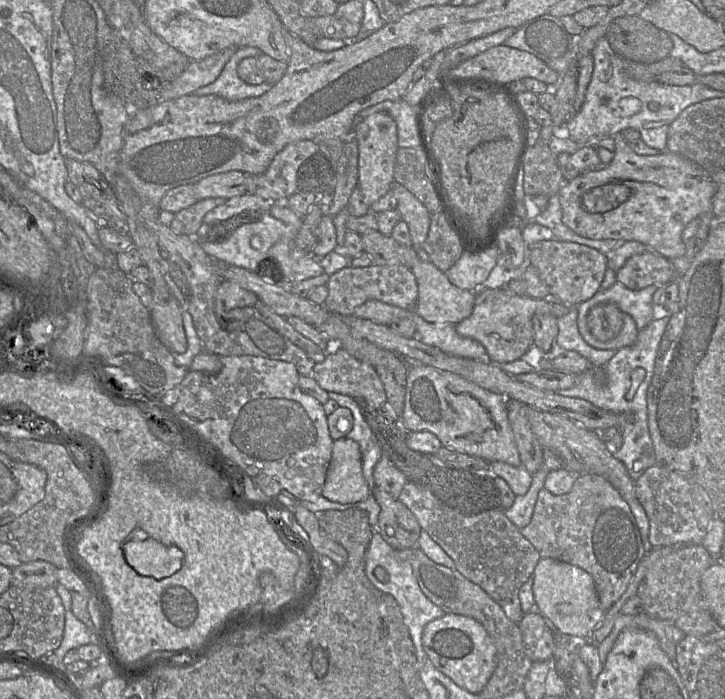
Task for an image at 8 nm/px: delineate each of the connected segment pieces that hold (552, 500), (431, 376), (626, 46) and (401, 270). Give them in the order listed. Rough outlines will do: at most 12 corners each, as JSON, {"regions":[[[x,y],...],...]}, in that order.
{"regions":[[[610,482],[543,488],[519,532],[594,580],[605,612],[649,550]],[[410,362],[403,428],[522,465],[506,398]],[[639,15],[615,19],[617,55],[643,64],[667,58],[669,33]],[[402,265],[345,267],[324,306],[352,315],[368,300],[415,310],[418,284]]]}

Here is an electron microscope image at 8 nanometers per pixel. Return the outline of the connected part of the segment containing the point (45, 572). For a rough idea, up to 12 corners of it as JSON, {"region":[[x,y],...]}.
{"region":[[43,560],[12,569],[13,586],[54,587],[57,568]]}

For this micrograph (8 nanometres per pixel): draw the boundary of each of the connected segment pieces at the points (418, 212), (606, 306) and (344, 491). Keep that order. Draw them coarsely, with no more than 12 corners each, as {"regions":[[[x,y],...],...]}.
{"regions":[[[403,185],[392,191],[421,261],[430,257],[422,245],[431,214]],[[611,302],[595,305],[587,315],[592,335],[614,339],[623,312]],[[356,441],[333,442],[322,496],[340,504],[368,498]]]}

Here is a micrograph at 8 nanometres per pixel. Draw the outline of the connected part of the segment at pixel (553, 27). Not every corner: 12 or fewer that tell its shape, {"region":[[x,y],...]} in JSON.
{"region":[[548,13],[504,45],[560,75],[577,65],[578,36]]}

